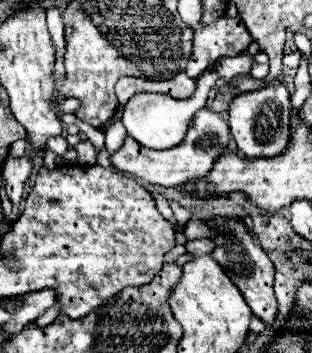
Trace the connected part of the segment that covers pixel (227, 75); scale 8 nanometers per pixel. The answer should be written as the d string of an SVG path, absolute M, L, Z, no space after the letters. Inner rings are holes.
M242 53L242 55L236 55L236 57L224 57L222 61L216 63L216 73L220 79L224 81L230 81L232 77L236 75L242 75L242 73L250 73L250 67L252 67L252 57Z

